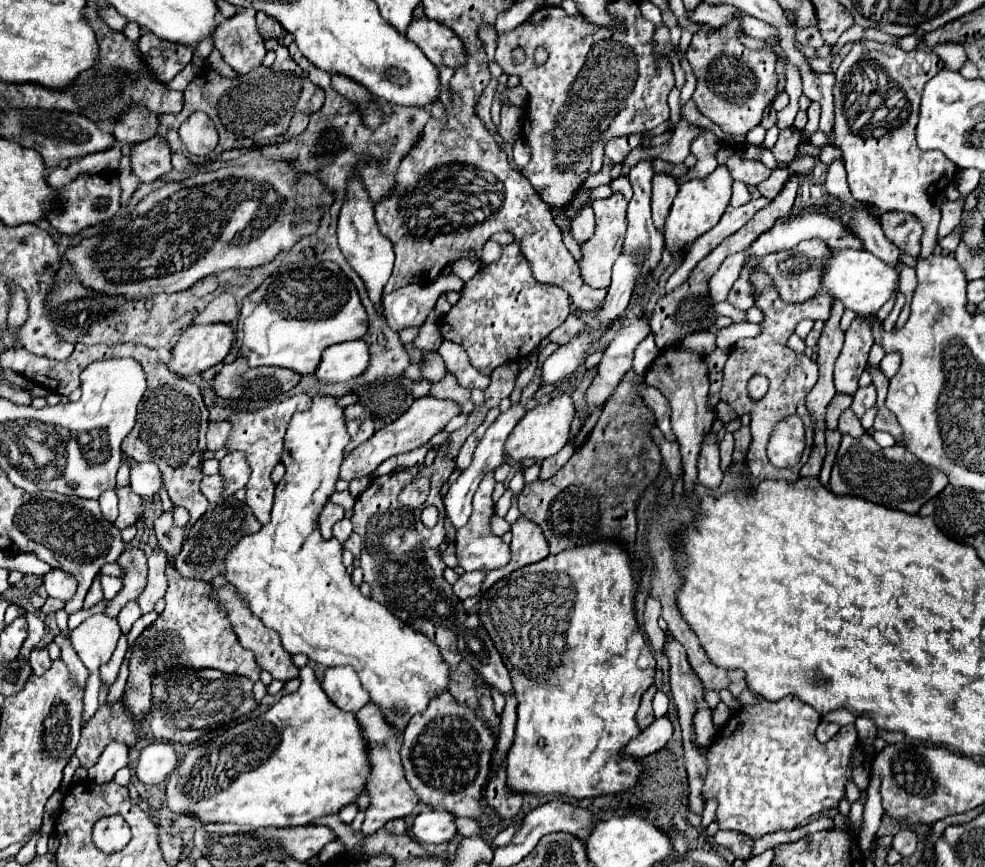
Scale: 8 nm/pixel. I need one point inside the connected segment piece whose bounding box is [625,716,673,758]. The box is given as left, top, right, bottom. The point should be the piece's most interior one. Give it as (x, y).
(657, 735)

